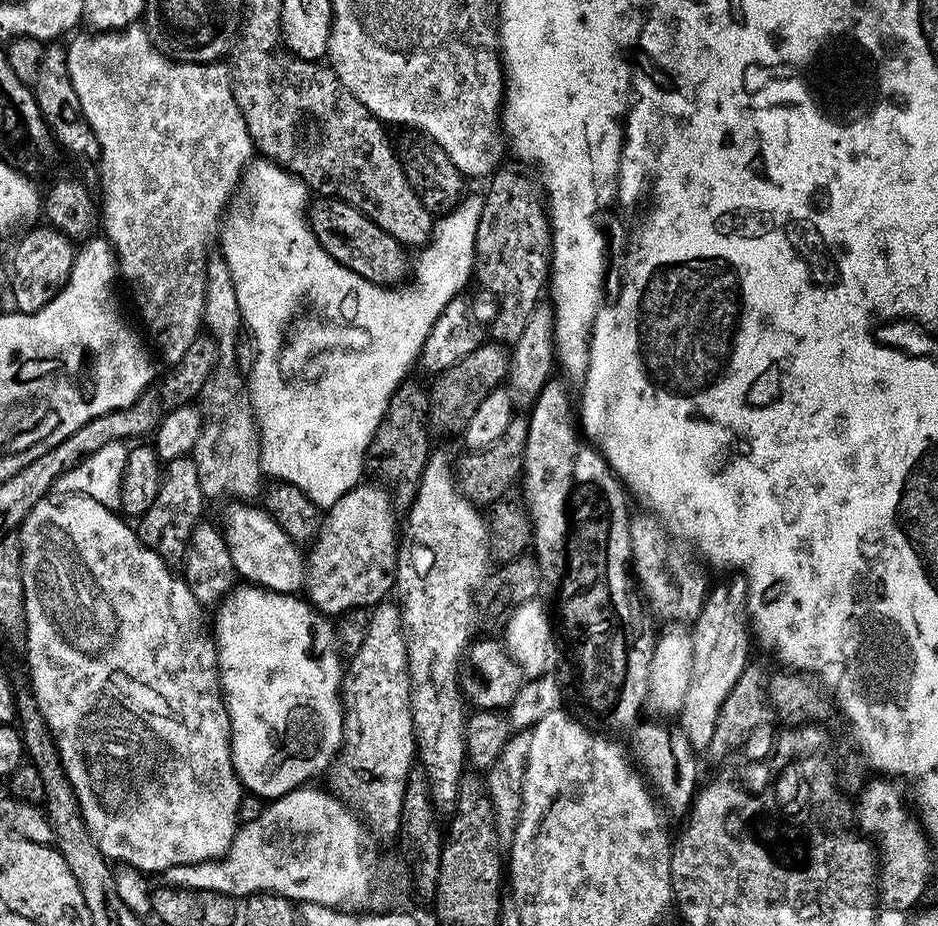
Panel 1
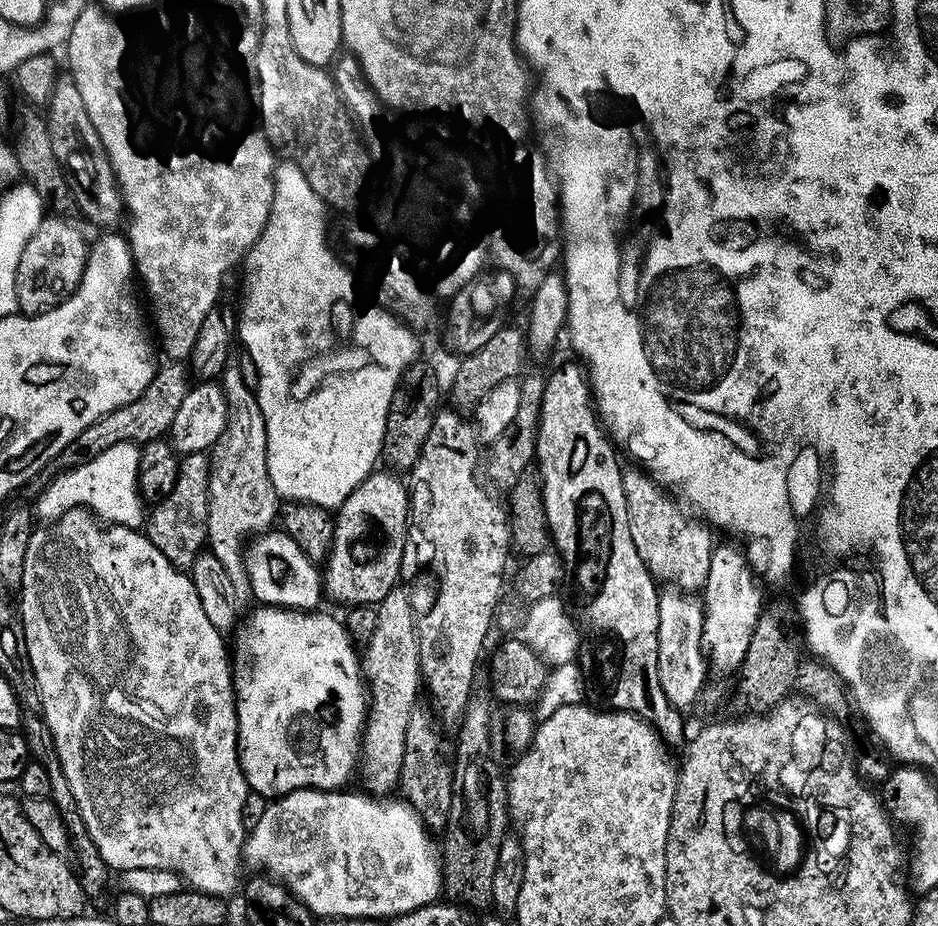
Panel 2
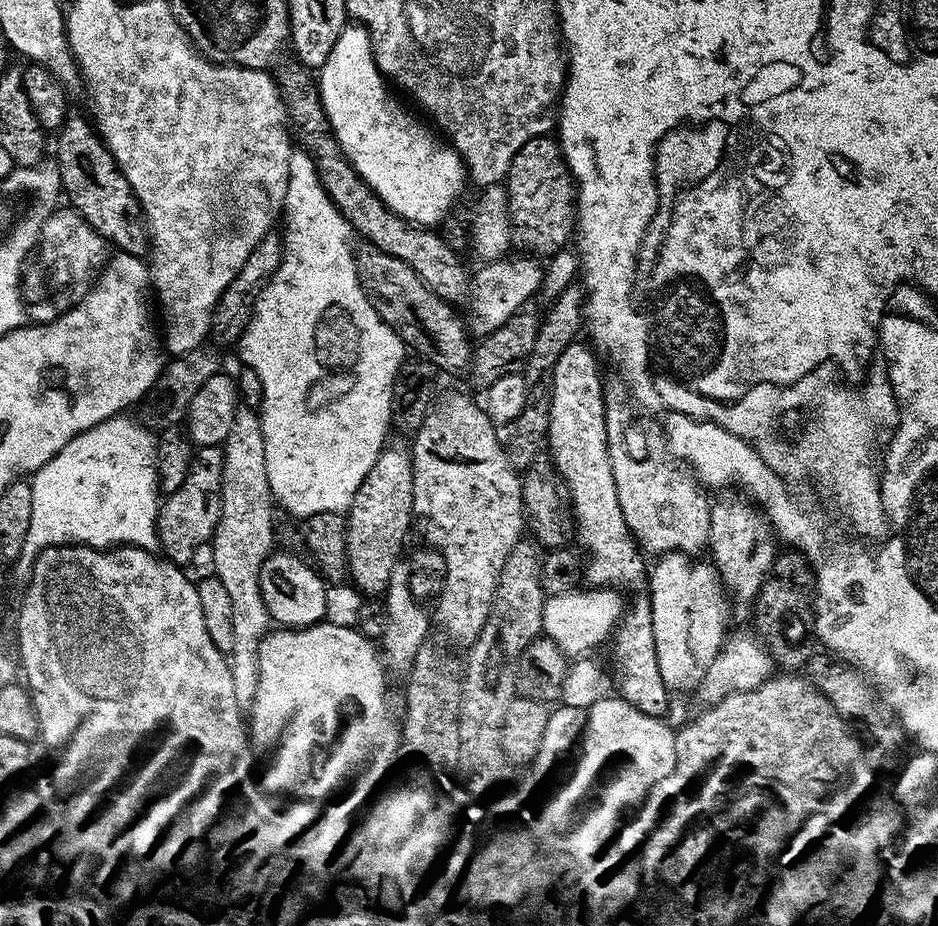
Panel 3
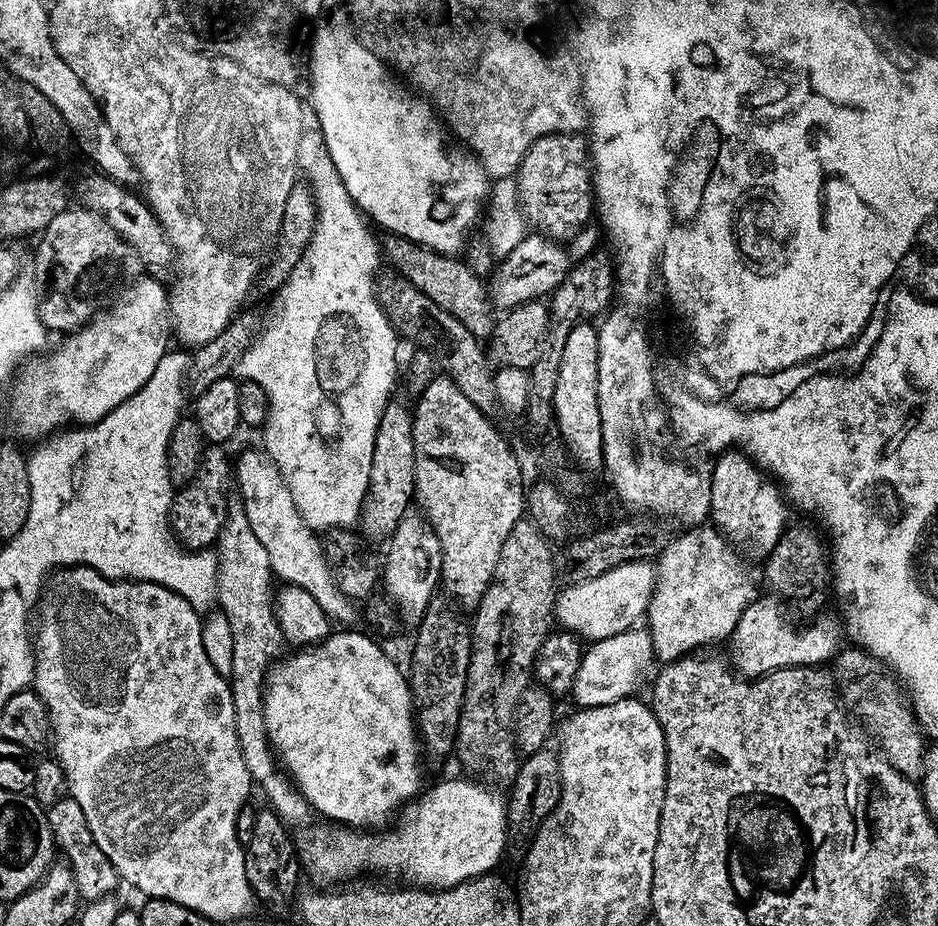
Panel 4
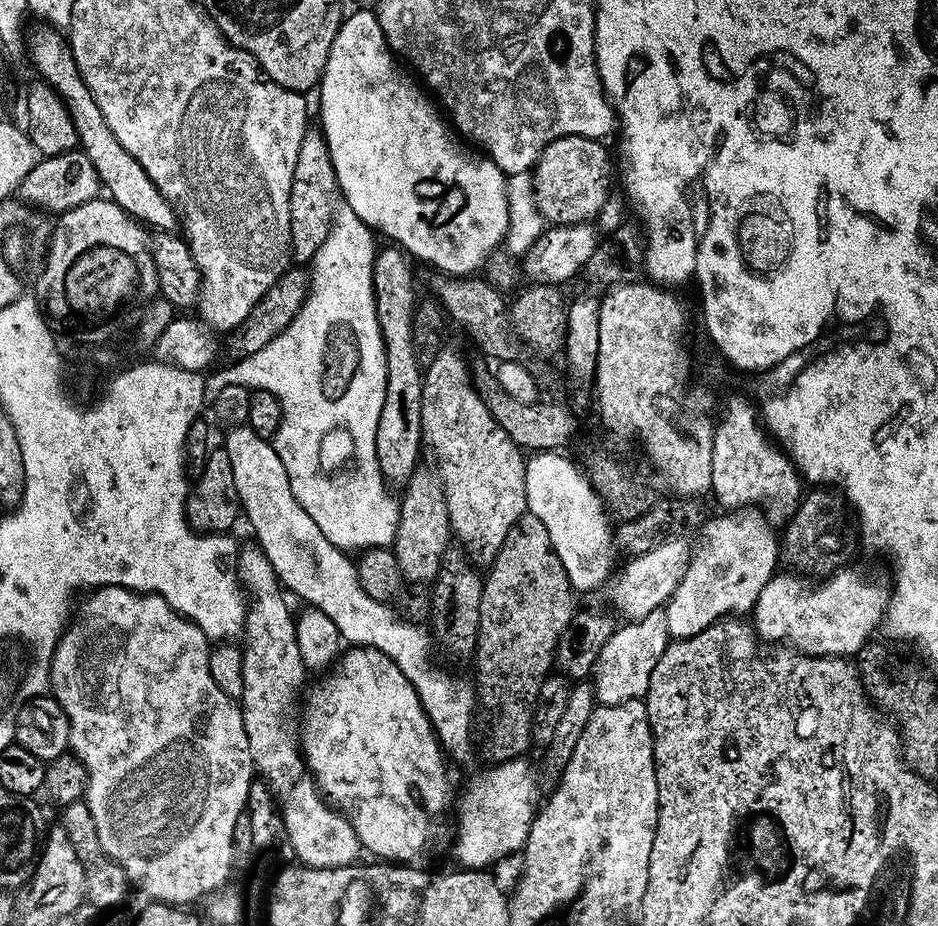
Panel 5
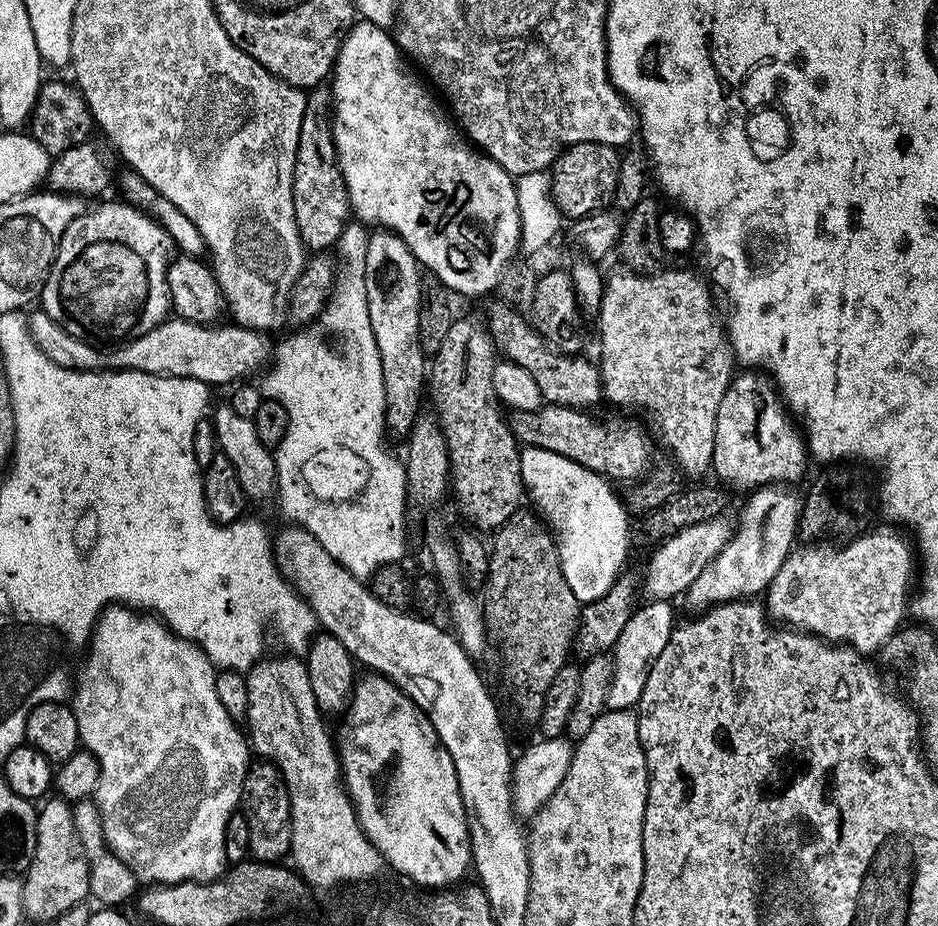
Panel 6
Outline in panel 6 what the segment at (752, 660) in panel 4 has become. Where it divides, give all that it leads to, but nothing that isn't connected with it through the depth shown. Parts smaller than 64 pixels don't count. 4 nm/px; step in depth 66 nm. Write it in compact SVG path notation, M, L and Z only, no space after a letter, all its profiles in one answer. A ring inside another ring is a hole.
M873 527L858 539L841 543L841 548L835 548L832 542L793 547L767 588L766 611L769 617L781 625L819 636L825 642L846 644L861 654L879 653L880 647L905 623L904 612L906 616L910 608L908 587L914 584L913 545L909 541L907 544L895 527L883 527Z

